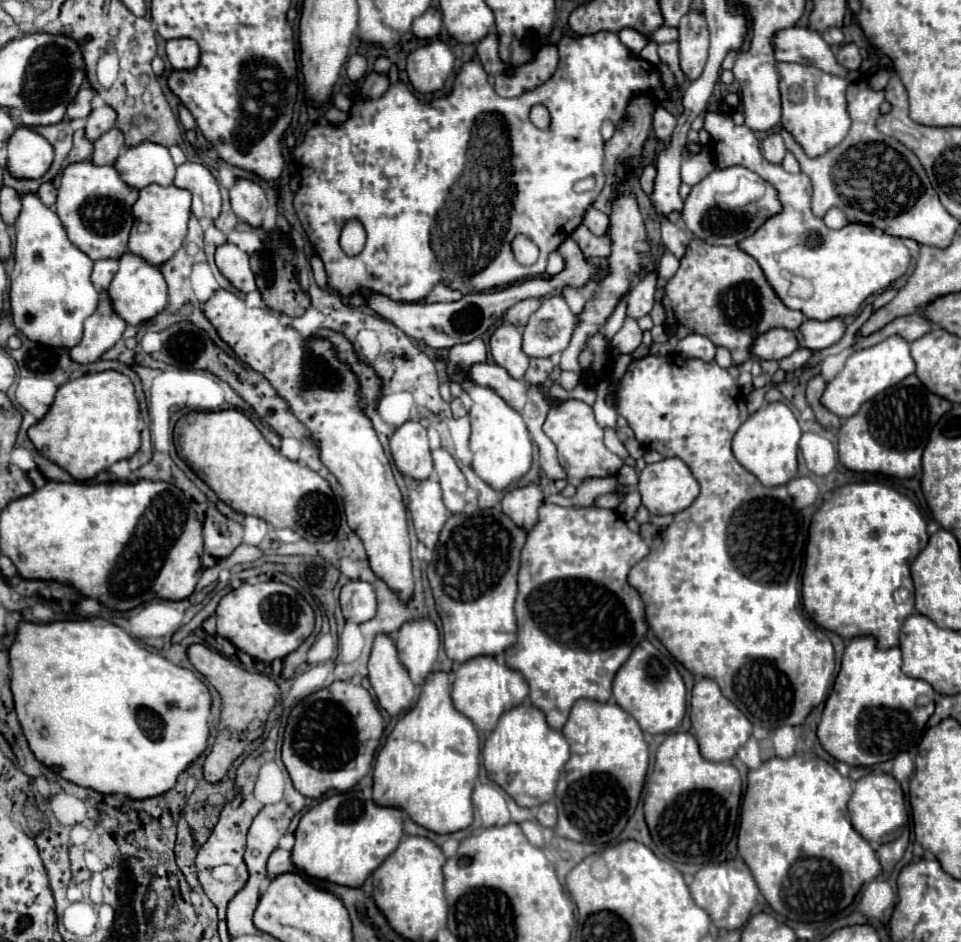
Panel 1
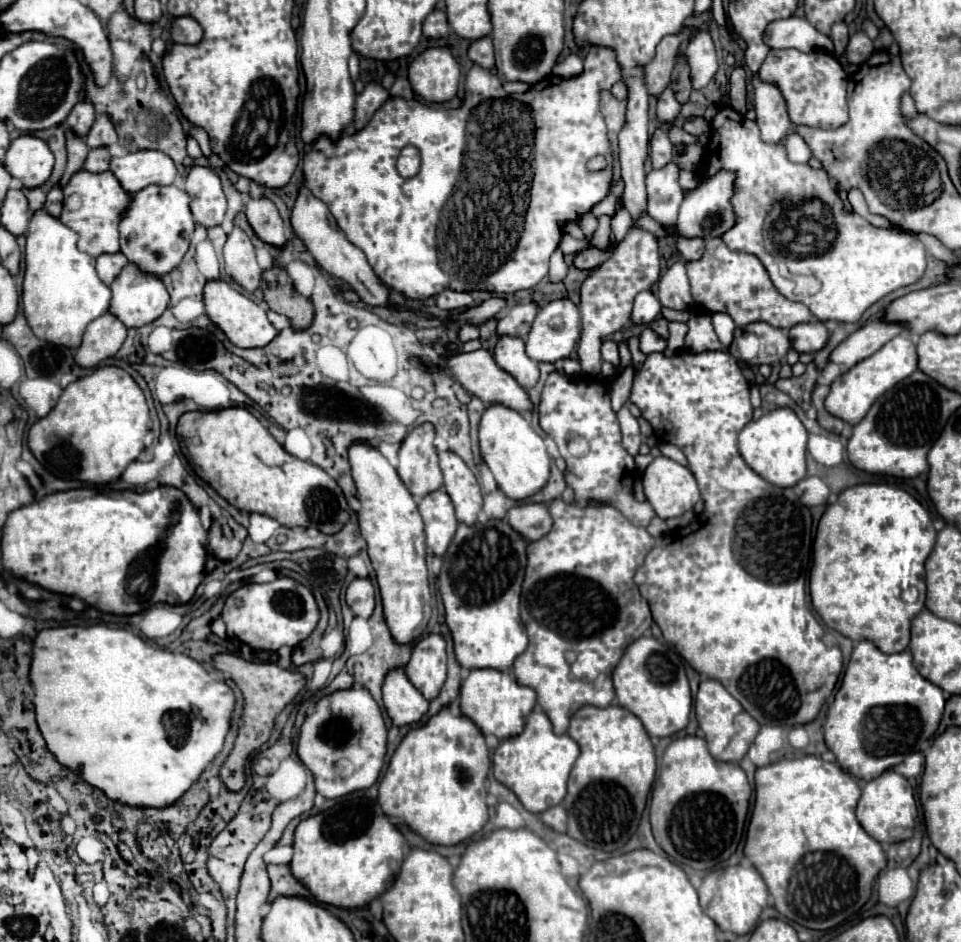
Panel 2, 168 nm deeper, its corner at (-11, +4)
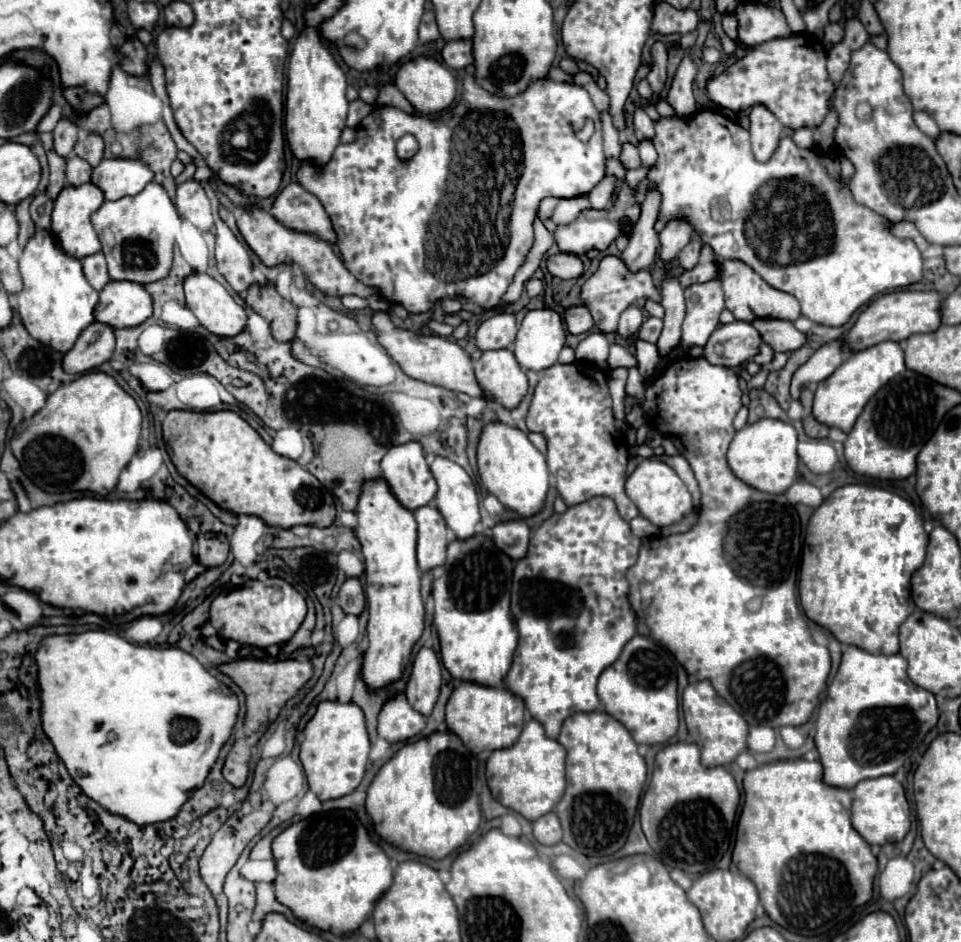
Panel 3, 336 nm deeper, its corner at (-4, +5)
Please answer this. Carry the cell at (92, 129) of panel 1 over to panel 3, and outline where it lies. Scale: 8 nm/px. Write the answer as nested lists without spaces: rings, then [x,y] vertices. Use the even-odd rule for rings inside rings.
[[[87,132],[79,138],[79,142],[75,144],[75,154],[85,158],[91,166],[97,166],[101,160],[103,160],[103,150],[105,150],[105,144],[103,144],[103,138],[95,132]]]

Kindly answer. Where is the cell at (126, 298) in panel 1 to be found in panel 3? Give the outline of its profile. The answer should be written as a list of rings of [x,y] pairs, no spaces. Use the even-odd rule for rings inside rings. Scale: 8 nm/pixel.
[[[111,280],[99,292],[95,320],[111,328],[131,328],[149,320],[153,314],[151,294],[143,284],[129,280]]]

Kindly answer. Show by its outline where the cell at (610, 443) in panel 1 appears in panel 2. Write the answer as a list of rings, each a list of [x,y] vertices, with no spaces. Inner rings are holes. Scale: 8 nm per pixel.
[[[628,367],[622,371],[622,375],[612,383],[612,408],[615,412],[620,411],[620,407],[628,401],[630,389],[632,389],[632,377],[634,369]]]

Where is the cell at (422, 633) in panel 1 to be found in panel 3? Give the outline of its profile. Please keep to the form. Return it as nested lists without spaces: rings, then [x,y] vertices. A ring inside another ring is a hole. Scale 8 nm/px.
[[[421,648],[415,654],[411,674],[407,680],[407,700],[409,704],[421,712],[423,716],[429,716],[441,688],[441,664],[433,648]]]

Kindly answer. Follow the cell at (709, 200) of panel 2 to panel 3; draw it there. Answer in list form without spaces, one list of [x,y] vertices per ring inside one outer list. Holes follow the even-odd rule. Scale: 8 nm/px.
[[[685,218],[669,220],[659,234],[659,240],[661,240],[659,254],[661,254],[661,258],[667,260],[667,262],[673,260],[679,254],[679,250],[689,244],[693,232],[695,232],[695,228]]]

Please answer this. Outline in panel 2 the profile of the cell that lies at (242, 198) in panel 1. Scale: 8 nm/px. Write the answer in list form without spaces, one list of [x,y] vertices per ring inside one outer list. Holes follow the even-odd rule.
[[[250,199],[246,205],[246,219],[252,225],[254,233],[268,245],[284,247],[288,243],[288,237],[284,233],[284,223],[278,215],[278,209],[270,199]]]

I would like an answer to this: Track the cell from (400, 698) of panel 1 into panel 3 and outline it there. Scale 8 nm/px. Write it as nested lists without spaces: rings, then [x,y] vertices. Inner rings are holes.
[[[397,692],[383,704],[379,714],[379,736],[387,742],[407,740],[419,734],[423,728],[425,716],[407,702],[403,692]]]

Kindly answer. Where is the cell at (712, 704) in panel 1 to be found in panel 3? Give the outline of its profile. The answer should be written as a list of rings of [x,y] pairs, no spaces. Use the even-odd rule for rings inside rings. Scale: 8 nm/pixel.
[[[709,680],[691,682],[683,690],[683,714],[687,730],[695,744],[699,744],[701,760],[707,766],[723,766],[733,762],[743,750],[747,750],[749,724],[739,712],[735,712],[711,686]]]

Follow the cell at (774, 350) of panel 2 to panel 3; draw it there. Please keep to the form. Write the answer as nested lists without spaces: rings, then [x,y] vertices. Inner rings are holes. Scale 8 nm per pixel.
[[[731,322],[717,328],[711,340],[703,348],[703,356],[711,364],[727,368],[741,368],[741,364],[753,360],[763,344],[761,334],[749,322]]]

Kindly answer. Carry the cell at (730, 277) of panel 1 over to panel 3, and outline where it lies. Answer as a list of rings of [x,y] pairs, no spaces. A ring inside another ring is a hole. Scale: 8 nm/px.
[[[703,244],[699,264],[693,270],[685,270],[679,278],[679,282],[681,282],[683,288],[687,288],[687,286],[693,286],[693,284],[709,282],[709,280],[721,280],[723,292],[727,296],[725,298],[725,308],[735,314],[735,320],[753,322],[757,318],[779,318],[779,320],[791,320],[793,322],[801,314],[799,302],[795,300],[795,296],[771,288],[751,266],[747,266],[741,260],[723,260],[723,262],[719,262],[713,248],[709,244]]]

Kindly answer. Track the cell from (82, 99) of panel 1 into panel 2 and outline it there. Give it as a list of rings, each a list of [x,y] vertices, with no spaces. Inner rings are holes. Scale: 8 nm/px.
[[[78,101],[74,105],[74,109],[70,111],[70,115],[66,117],[66,123],[74,131],[76,137],[84,137],[90,131],[90,127],[94,123],[94,117],[96,117],[94,107],[88,101]]]

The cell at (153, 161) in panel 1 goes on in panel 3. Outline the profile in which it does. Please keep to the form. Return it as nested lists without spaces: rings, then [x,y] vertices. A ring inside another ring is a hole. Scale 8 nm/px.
[[[111,158],[101,160],[93,168],[91,182],[99,188],[103,188],[105,200],[119,200],[123,196],[139,194],[151,180],[153,180],[151,168],[133,158]]]

